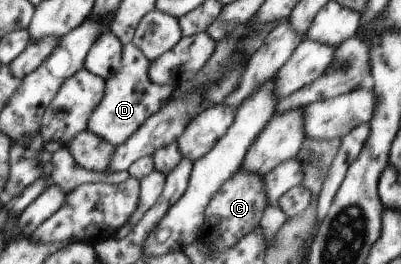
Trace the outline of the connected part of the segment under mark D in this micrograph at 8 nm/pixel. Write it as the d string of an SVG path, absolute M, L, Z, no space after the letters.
M133 43L122 49L120 70L105 81L105 93L88 121L88 130L115 147L125 143L140 127L156 114L172 96L173 86L154 84L148 76L150 60Z

